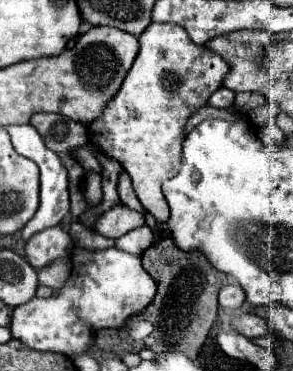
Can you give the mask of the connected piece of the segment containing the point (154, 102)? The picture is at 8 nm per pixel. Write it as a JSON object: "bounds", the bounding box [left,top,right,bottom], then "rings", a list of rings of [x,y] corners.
{"bounds":[87,23,229,223],"rings":[[[151,23],[139,35],[139,43],[139,55],[119,93],[103,109],[103,117],[87,125],[87,137],[93,147],[121,163],[133,181],[141,205],[157,223],[165,223],[169,207],[161,185],[179,171],[185,125],[197,109],[207,105],[207,97],[221,87],[229,65],[221,55],[195,45],[183,27],[173,23]]]}

